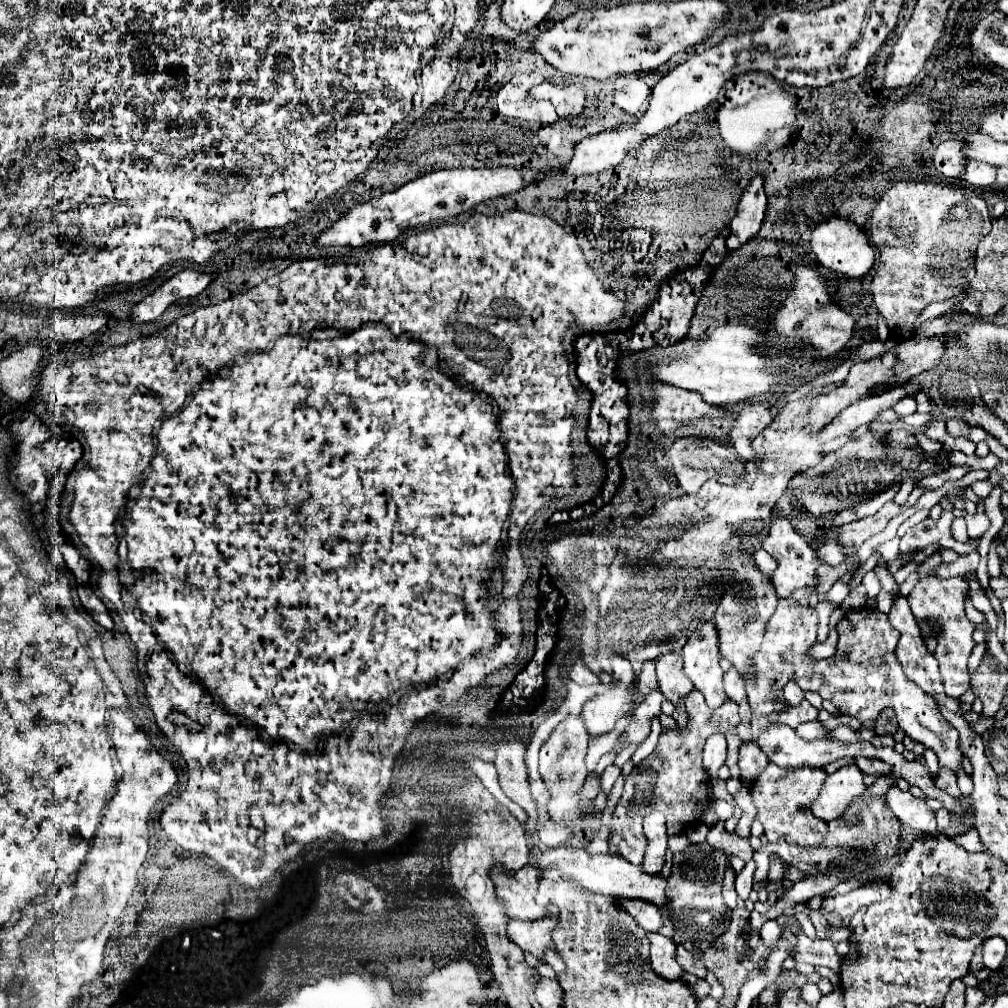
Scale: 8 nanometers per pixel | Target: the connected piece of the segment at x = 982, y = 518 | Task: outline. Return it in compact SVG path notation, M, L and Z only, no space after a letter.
M974 513L974 515L966 515L966 525L968 525L968 535L972 539L978 539L982 537L988 529L990 529L990 521L984 513Z

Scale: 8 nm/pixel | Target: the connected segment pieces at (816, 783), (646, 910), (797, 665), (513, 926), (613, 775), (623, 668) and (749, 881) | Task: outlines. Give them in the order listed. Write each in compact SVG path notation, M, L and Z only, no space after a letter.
M770 763L766 767L766 771L752 783L750 787L750 793L754 797L754 805L758 809L758 819L762 821L764 825L764 831L766 831L766 837L770 843L778 843L780 839L784 839L786 843L798 843L798 845L820 845L828 833L828 825L822 821L822 819L816 819L810 811L810 803L818 797L820 793L820 787L824 785L826 781L826 773L822 769L812 769L812 767L802 767L800 771L796 769L782 769L774 763Z
M612 895L618 899L622 907L628 907L628 911L636 917L636 921L646 929L646 931L658 931L662 927L662 913L660 905L650 903L646 899L628 899L620 895Z
M870 609L850 611L840 619L838 635L838 653L832 659L816 661L808 653L760 653L758 649L758 653L752 657L756 679L746 683L752 711L758 715L780 713L780 707L768 699L768 691L772 691L772 687L780 687L780 691L784 691L790 679L794 679L804 691L820 693L822 699L832 701L842 715L856 717L862 723L876 719L884 707L894 707L898 725L908 737L932 749L938 755L940 767L946 767L952 773L962 771L964 755L960 751L958 731L940 715L936 701L904 675L894 655L900 633L890 625L888 615Z
M538 919L538 921L510 921L508 937L522 947L522 951L530 951L538 959L544 957L546 949L554 949L552 931L556 929L556 919Z
M615 765L608 766L601 774L601 789L604 793L609 794L612 785L615 783L616 778L621 774L621 769Z
M614 657L612 671L616 685L610 691L598 695L594 701L588 701L582 709L582 719L590 737L612 731L618 719L642 703L642 695L634 687L634 671L630 661Z
M750 861L750 863L746 863L746 867L736 875L736 893L738 893L740 899L744 899L744 897L750 895L752 887L754 887L754 877L752 877L754 871L756 871L756 865L754 865L754 861Z

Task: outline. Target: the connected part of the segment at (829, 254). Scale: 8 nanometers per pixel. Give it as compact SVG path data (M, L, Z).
M830 217L830 219L824 219L822 223L818 223L814 229L812 229L812 241L810 241L810 247L818 259L820 265L836 271L836 273L842 273L850 279L856 279L856 277L864 277L876 263L876 253L866 237L866 233L854 225L854 223L848 223L840 217Z

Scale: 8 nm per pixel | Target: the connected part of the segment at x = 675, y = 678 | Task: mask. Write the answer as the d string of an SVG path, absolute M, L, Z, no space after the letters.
M666 653L658 657L656 661L656 673L658 673L658 685L666 699L678 707L678 701L688 697L688 693L694 691L692 683L688 683L688 677L682 669L682 659L676 653Z

